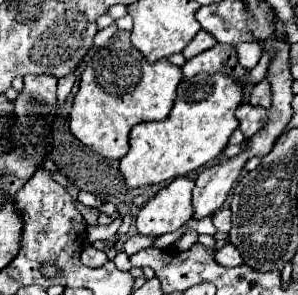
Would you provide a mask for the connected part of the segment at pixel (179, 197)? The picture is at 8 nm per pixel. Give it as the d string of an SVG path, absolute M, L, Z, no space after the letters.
M175 178L161 188L137 214L137 230L143 236L161 236L181 228L193 218L191 190L195 182L191 178Z

